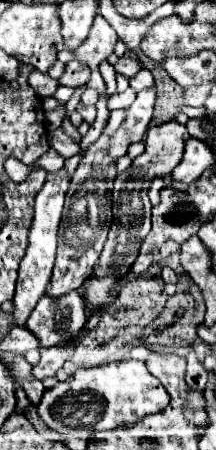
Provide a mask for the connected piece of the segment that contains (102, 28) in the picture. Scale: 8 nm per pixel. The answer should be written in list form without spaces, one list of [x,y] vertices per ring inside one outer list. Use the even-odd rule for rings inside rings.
[[[96,16],[94,24],[92,24],[92,30],[90,30],[88,38],[84,40],[84,44],[76,52],[68,52],[68,50],[58,51],[56,58],[64,64],[68,60],[80,60],[90,70],[94,68],[88,86],[102,92],[104,90],[104,80],[102,80],[100,72],[98,72],[98,66],[100,66],[102,60],[106,60],[114,52],[116,40],[118,40],[118,36],[114,32],[114,28],[102,16]]]

